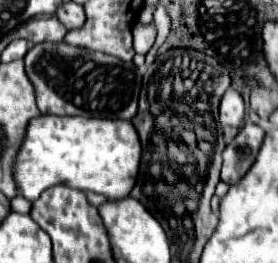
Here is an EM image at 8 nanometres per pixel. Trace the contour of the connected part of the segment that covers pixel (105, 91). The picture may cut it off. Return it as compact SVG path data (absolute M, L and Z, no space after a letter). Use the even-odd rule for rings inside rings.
M64 41L34 45L24 57L24 63L26 63L26 75L34 85L36 103L42 115L54 113L54 115L110 117L114 115L116 107L116 119L130 121L138 111L138 95L142 79L134 63L120 61L106 53L88 55L84 49L66 45Z

